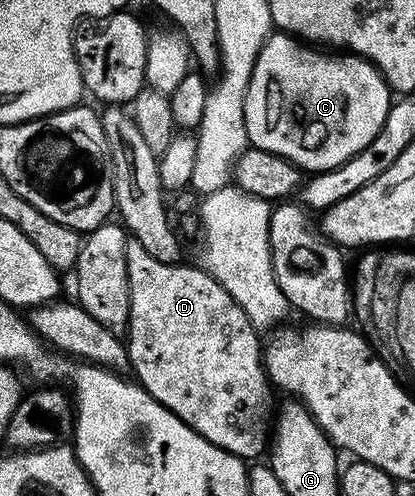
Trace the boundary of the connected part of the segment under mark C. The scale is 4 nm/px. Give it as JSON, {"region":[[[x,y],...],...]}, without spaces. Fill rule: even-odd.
{"region":[[[271,34],[256,58],[242,105],[248,138],[253,147],[283,156],[299,169],[313,174],[340,166],[371,144],[384,126],[391,103],[392,93],[385,78],[361,56],[331,54],[289,34]]]}

